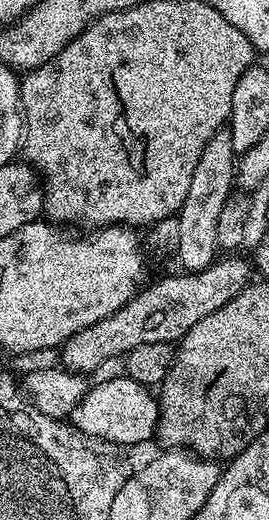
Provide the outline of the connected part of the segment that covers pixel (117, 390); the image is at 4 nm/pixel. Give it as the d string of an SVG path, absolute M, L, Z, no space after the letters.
M120 377L121 379L105 379L102 381L102 383L97 383L88 388L88 391L86 394L82 397L82 399L77 403L77 407L74 408L72 414L71 414L71 423L72 426L76 427L78 431L82 431L82 433L86 436L89 436L91 438L107 438L113 445L119 445L119 443L122 443L123 446L129 447L132 445L132 443L141 443L144 441L144 439L153 439L156 429L157 429L157 413L159 410L159 403L158 400L155 398L154 392L153 395L148 386L144 383L136 383L135 380L130 379L128 377Z

